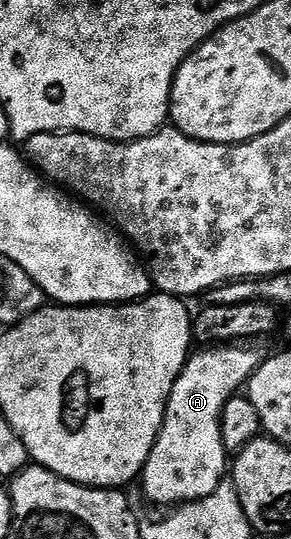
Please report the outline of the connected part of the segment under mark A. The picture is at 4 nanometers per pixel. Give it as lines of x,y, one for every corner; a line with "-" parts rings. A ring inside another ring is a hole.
205,346
197,351
190,355
189,361
185,363
185,369
179,374
171,390
165,421
139,477
139,485
141,484
146,498
153,504
190,504
207,498
223,483
227,476
227,453
221,433
223,406
227,406
231,397
238,395
248,385
249,379
255,374
263,359
262,353
257,353
253,346

